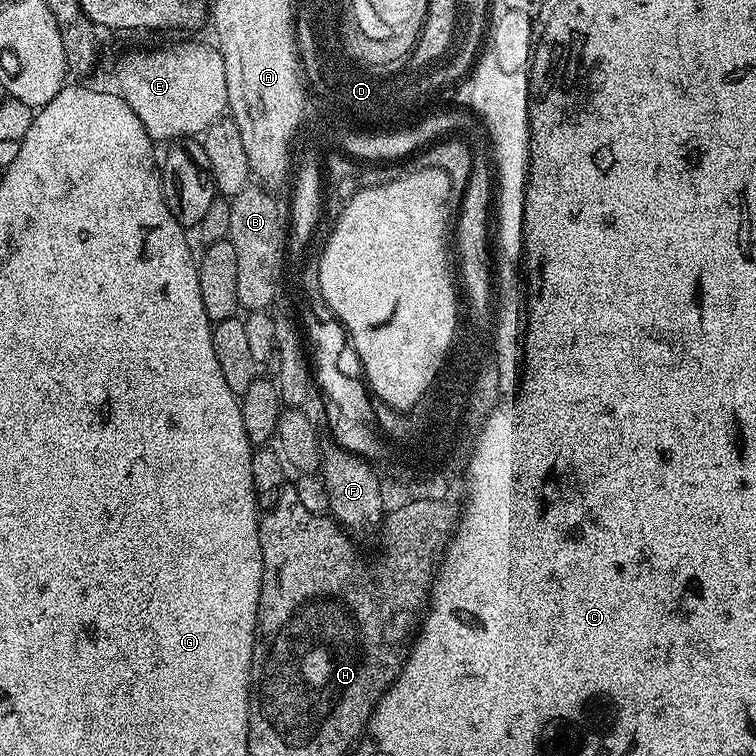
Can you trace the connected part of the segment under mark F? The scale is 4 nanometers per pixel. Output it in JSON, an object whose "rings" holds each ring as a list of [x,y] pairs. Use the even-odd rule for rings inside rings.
{"rings":[[[335,442],[323,445],[319,475],[324,481],[324,489],[328,495],[328,512],[332,519],[353,538],[377,535],[380,532],[381,491],[372,477],[371,466],[367,459],[341,448]]]}

